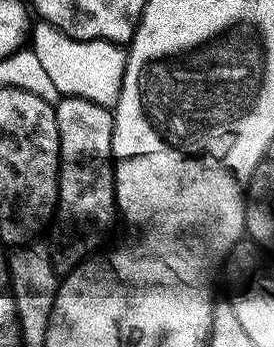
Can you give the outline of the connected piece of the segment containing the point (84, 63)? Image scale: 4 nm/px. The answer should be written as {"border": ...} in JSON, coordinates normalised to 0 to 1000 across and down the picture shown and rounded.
{"border":[[[142,63],[135,75],[117,89],[117,138],[223,277],[292,280],[412,311],[453,248],[464,150],[394,118],[263,115],[175,63]]]}

